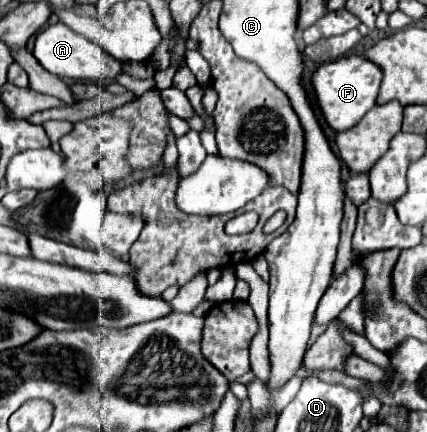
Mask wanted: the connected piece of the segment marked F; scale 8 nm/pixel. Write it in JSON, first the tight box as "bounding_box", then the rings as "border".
{"bounding_box":[312,54,382,132],"border":[[[352,54],[352,56],[338,58],[334,62],[322,64],[314,72],[312,82],[314,82],[316,96],[318,96],[318,104],[326,116],[326,122],[336,132],[344,132],[356,126],[362,120],[362,116],[376,106],[376,98],[378,98],[380,84],[382,84],[382,70],[380,66],[370,62],[366,56]]]}

